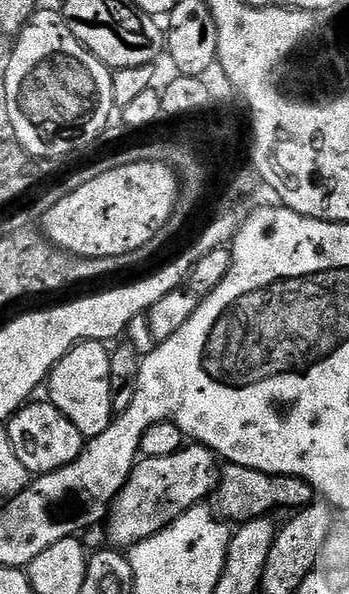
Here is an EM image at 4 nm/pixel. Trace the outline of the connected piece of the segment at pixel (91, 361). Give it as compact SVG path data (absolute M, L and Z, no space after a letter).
M86 340L77 345L57 366L45 384L46 391L51 391L49 402L77 426L85 438L105 434L116 415L115 402L111 390L111 352L102 340Z

